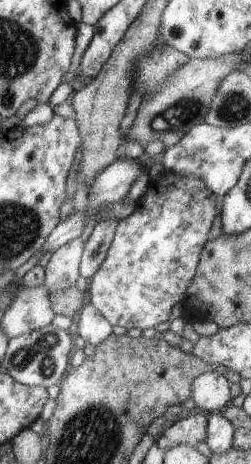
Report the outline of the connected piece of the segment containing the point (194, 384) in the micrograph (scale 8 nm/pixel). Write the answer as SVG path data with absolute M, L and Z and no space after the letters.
M217 372L199 374L191 382L191 398L195 408L200 408L204 413L210 414L220 411L228 400L228 380Z

